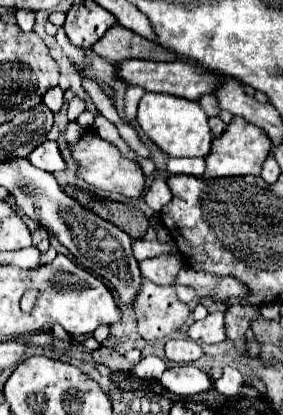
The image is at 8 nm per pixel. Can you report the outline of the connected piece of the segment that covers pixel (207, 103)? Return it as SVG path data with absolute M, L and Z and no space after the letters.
M201 95L201 99L199 99L199 105L201 105L201 109L209 115L209 117L213 117L213 115L219 115L219 105L217 105L217 99L213 99L213 95Z

